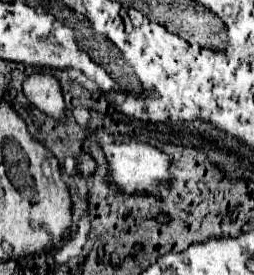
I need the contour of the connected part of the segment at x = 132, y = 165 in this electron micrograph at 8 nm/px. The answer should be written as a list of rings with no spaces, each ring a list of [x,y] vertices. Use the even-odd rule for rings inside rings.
[[[114,143],[104,145],[110,161],[110,177],[116,189],[126,193],[146,191],[156,193],[158,183],[168,181],[168,155],[144,143]]]

